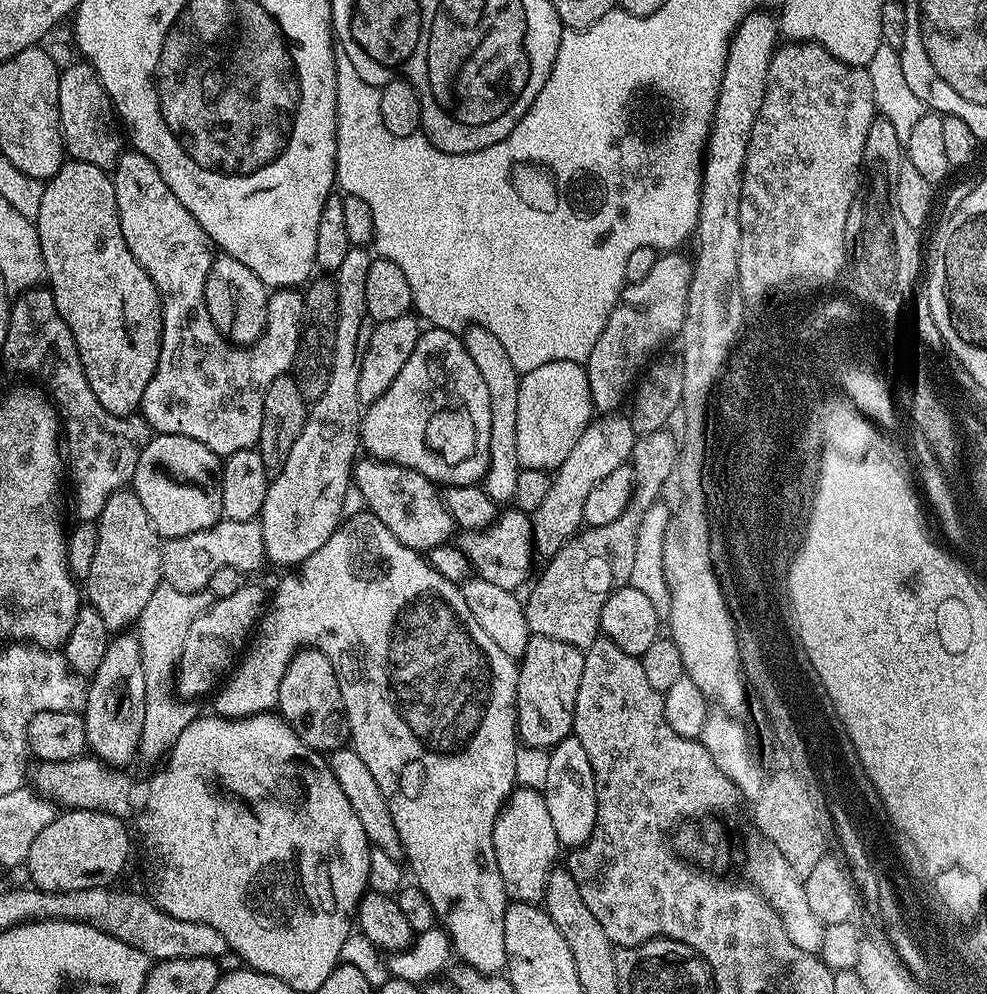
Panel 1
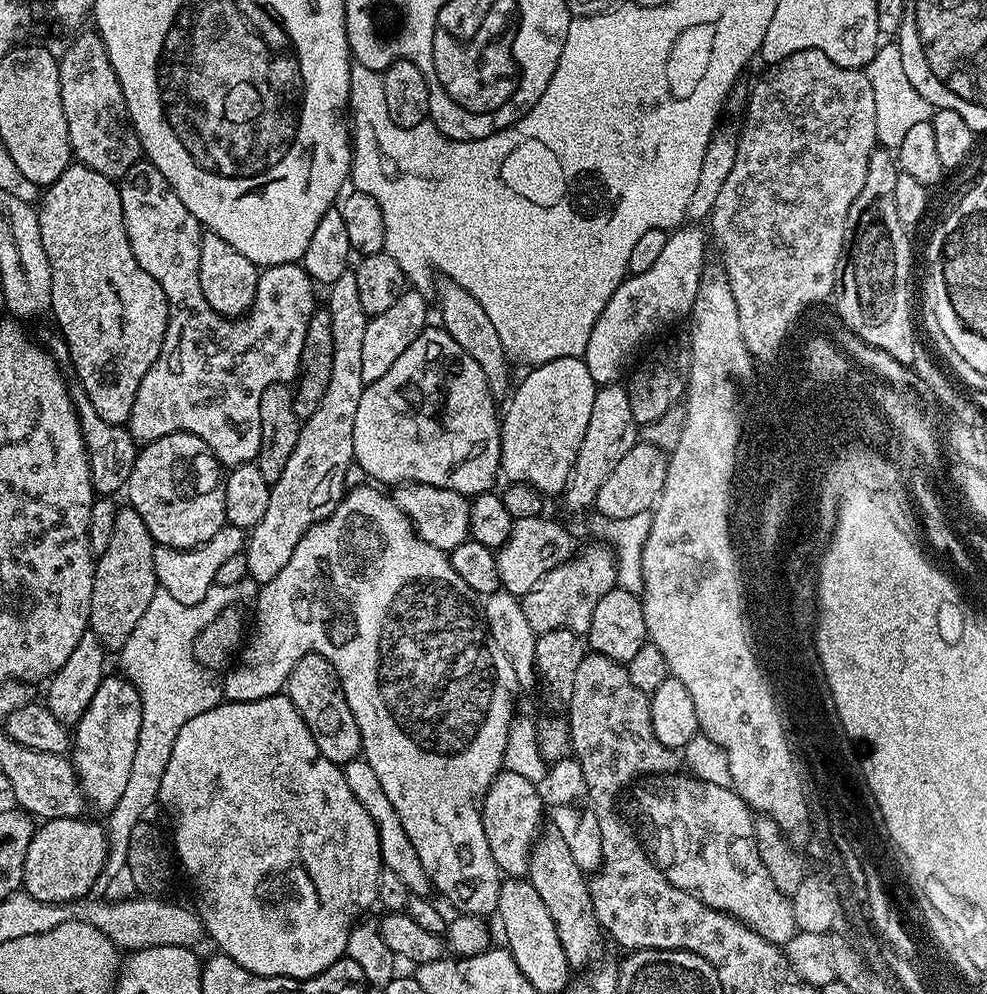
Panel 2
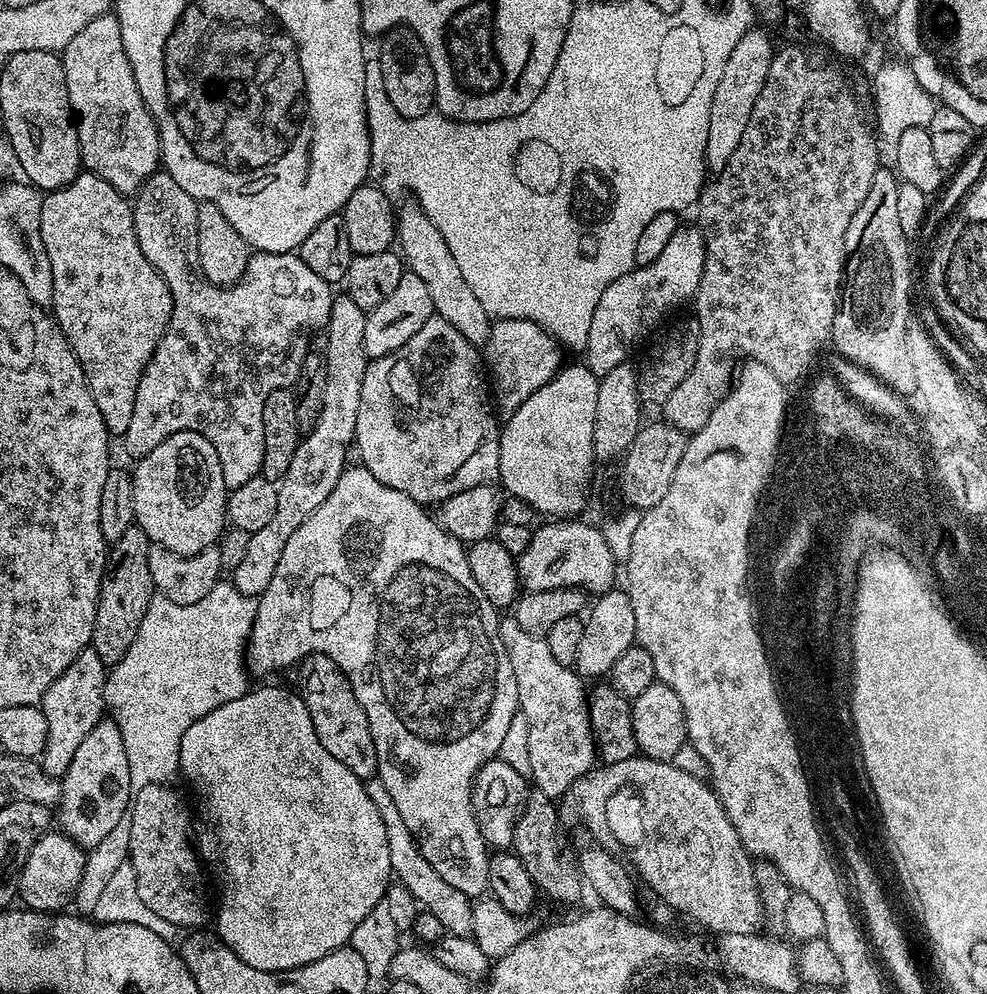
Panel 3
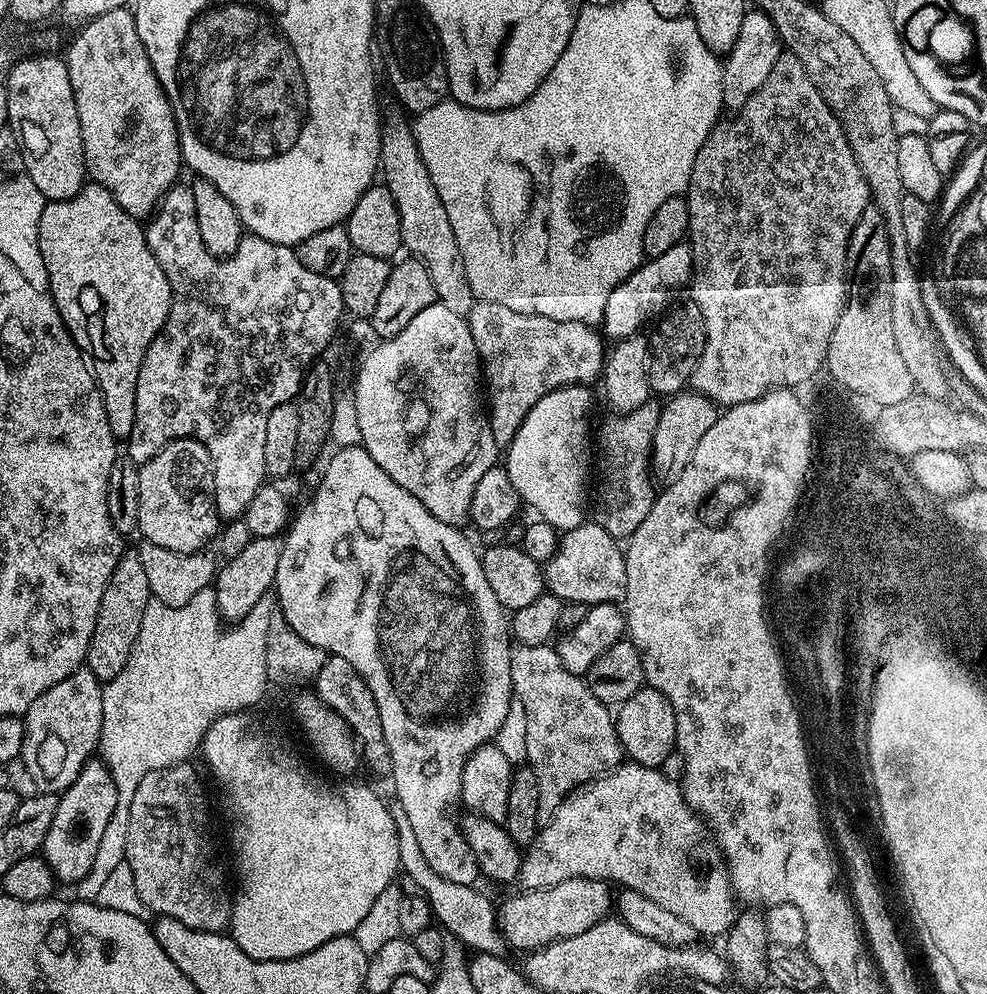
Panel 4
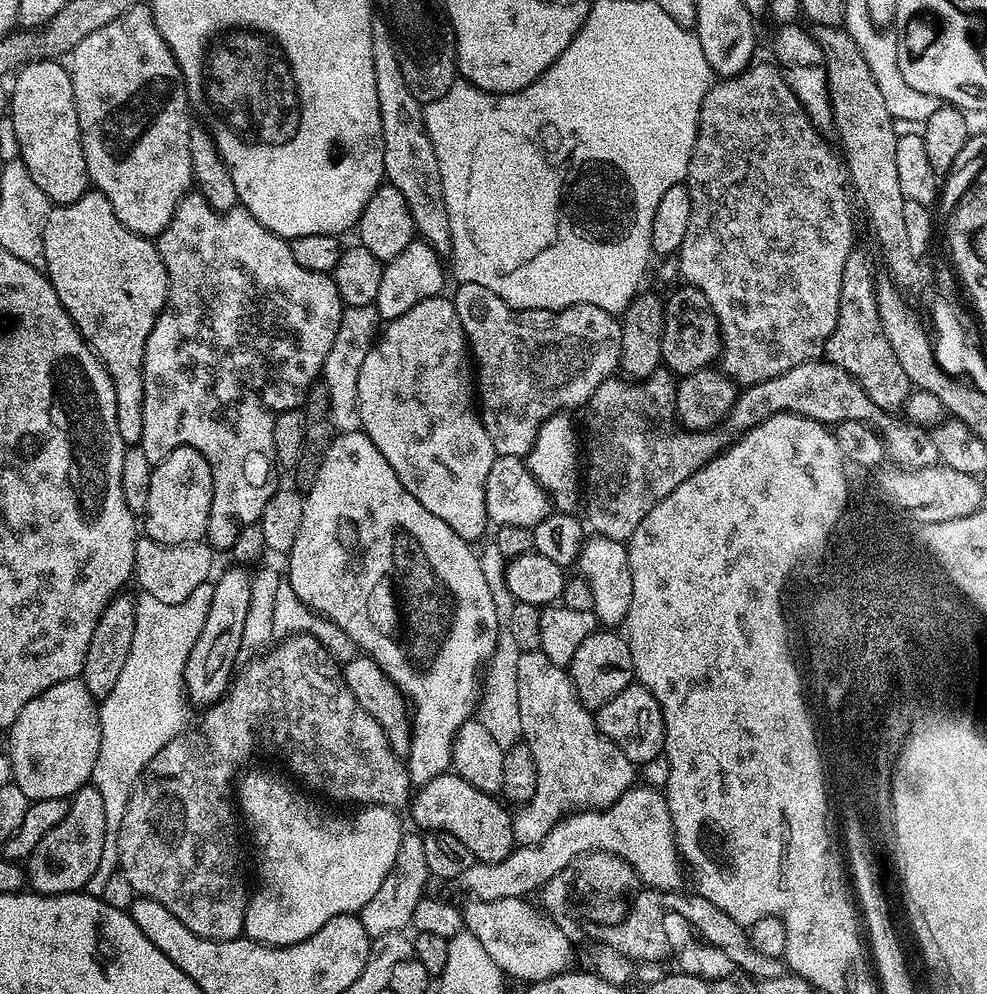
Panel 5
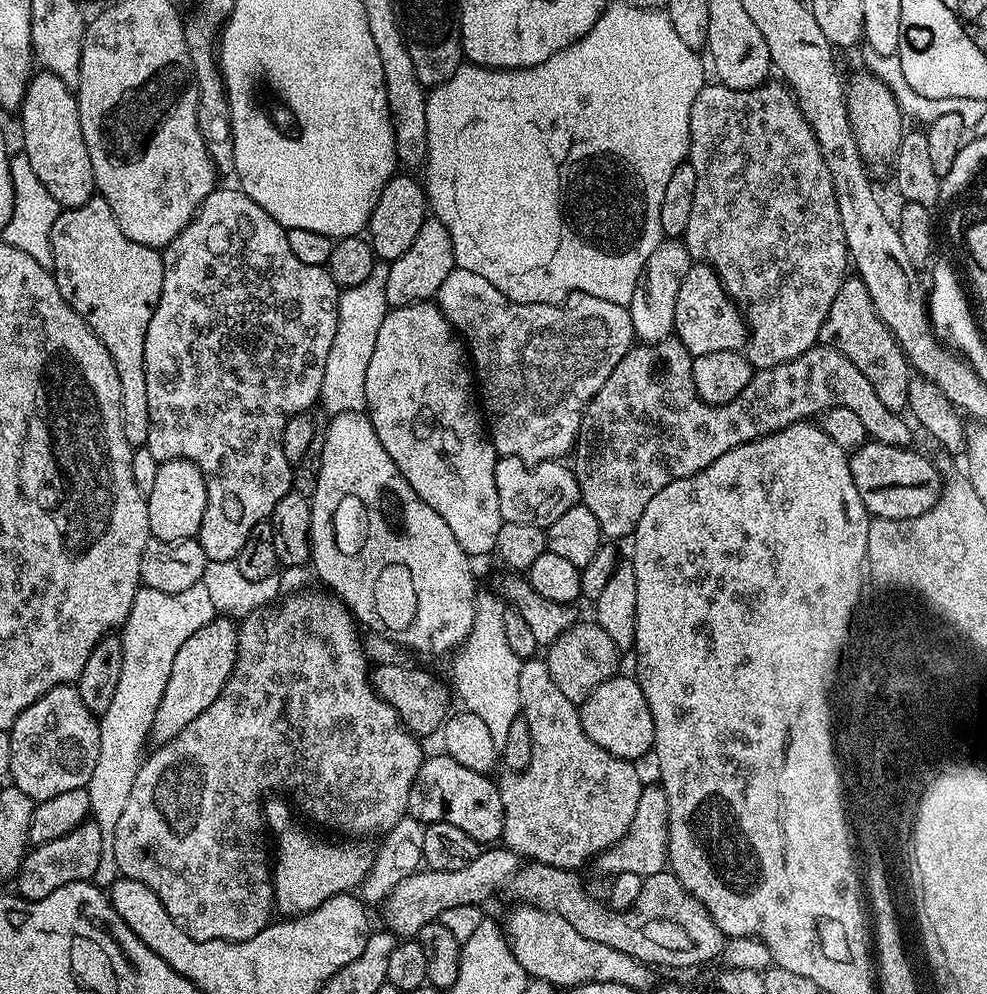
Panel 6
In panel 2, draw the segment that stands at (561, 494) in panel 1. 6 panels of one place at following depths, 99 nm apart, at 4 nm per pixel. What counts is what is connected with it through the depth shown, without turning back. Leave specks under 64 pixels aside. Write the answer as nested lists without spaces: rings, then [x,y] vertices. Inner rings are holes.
[[[613,382],[597,387],[594,410],[590,410],[590,426],[586,426],[586,438],[578,450],[578,458],[572,467],[572,476],[564,487],[562,499],[572,512],[584,512],[596,503],[598,490],[610,478],[614,466],[626,458],[626,454],[638,442],[638,425],[630,411],[630,398],[623,383]]]

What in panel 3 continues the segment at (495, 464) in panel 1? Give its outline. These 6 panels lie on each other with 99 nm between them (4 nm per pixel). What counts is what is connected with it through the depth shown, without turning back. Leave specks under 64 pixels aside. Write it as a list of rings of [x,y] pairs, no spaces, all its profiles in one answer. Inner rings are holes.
[[[411,203],[399,205],[396,221],[398,248],[407,271],[418,274],[418,278],[426,282],[426,287],[430,289],[430,302],[435,315],[450,322],[450,326],[454,326],[454,330],[458,330],[458,334],[462,334],[466,342],[483,346],[488,341],[493,321],[486,314],[486,310],[482,310],[482,302],[478,302],[478,297],[470,291],[470,282],[462,278],[460,264],[454,262],[452,248],[446,246],[444,233],[438,231],[434,222],[430,222],[430,218],[421,210],[419,203]]]

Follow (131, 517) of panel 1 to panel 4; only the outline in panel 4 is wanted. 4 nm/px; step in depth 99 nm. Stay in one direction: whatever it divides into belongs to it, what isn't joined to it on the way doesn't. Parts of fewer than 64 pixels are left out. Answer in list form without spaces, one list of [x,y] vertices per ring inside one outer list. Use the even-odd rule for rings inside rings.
[[[125,551],[124,555],[120,557],[118,566],[114,566],[114,574],[110,574],[110,582],[106,582],[106,590],[102,590],[102,602],[98,602],[94,634],[90,638],[86,661],[86,667],[94,674],[94,678],[107,682],[118,678],[118,674],[122,674],[122,669],[126,667],[126,662],[130,658],[130,650],[134,650],[134,642],[138,638],[138,630],[142,626],[142,614],[146,614],[146,606],[151,600],[153,599],[150,581],[146,579],[139,551]]]

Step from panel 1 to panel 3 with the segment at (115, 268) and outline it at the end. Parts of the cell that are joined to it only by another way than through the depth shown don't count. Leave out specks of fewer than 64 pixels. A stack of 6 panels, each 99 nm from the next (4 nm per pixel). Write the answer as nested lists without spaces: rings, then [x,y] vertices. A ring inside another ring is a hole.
[[[81,171],[66,186],[56,188],[44,196],[40,229],[42,246],[46,246],[54,278],[51,315],[63,330],[64,337],[86,374],[94,406],[98,406],[98,411],[102,413],[106,430],[113,437],[123,438],[134,414],[138,382],[170,322],[172,295],[162,274],[158,274],[158,270],[146,262],[146,254],[142,254],[142,246],[138,246],[129,197],[114,190],[110,182],[98,178],[93,172]]]

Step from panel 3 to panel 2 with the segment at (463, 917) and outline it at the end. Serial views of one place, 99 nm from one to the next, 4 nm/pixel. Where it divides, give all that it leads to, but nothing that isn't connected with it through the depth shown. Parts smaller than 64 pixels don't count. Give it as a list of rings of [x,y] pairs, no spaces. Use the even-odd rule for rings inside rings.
[[[357,758],[343,765],[343,770],[346,783],[349,784],[350,790],[354,790],[354,798],[358,798],[362,806],[366,806],[370,818],[374,820],[374,826],[378,832],[381,865],[399,877],[411,895],[428,896],[433,891],[433,886],[426,874],[426,869],[422,867],[422,861],[418,858],[418,850],[410,846],[410,838],[406,838],[406,830],[402,830],[402,818],[398,818],[398,810],[394,810],[386,790],[382,790],[382,782],[378,782],[378,774],[374,774],[370,762]]]

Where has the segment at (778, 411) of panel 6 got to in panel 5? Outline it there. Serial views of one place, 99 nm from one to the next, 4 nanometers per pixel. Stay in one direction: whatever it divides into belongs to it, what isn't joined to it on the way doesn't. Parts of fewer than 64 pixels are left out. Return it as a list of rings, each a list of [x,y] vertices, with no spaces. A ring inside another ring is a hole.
[[[826,358],[807,360],[802,362],[802,366],[794,366],[794,370],[786,370],[786,374],[778,374],[778,378],[766,378],[766,382],[747,385],[737,395],[726,427],[732,434],[743,434],[766,418],[783,412],[793,412],[825,426],[835,426],[847,420],[860,420],[863,424],[873,425],[884,442],[885,457],[897,468],[929,468],[938,460],[935,451],[920,452],[919,429],[911,428],[907,419],[895,420],[897,417],[893,413],[879,408],[853,376]],[[657,370],[635,382],[616,379],[604,380],[582,412],[582,460],[586,470],[582,474],[582,508],[584,504],[587,527],[595,535],[627,542],[638,530],[638,522],[674,486],[724,451],[726,439],[720,430],[689,432],[678,427],[678,380],[673,373]]]

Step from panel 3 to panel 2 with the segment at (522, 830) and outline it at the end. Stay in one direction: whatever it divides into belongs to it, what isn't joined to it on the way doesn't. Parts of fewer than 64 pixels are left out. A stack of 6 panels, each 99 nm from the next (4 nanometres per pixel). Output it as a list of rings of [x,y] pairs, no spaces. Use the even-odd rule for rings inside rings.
[[[545,827],[536,837],[526,878],[532,883],[534,890],[538,890],[550,918],[554,918],[554,926],[560,935],[562,950],[566,954],[569,967],[576,969],[584,968],[587,964],[595,965],[595,960],[604,952],[606,936],[594,914],[594,902],[588,889],[589,877],[580,869],[578,862],[574,862],[570,850],[566,847],[566,841],[556,828]]]

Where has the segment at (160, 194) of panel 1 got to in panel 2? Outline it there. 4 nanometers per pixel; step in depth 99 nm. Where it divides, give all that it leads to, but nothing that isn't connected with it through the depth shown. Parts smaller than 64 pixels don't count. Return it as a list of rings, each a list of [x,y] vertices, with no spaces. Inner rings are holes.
[[[141,158],[136,161],[134,166],[130,166],[130,170],[119,181],[118,187],[122,198],[122,214],[126,222],[126,234],[130,238],[130,250],[134,250],[134,258],[138,258],[138,266],[142,266],[142,270],[146,270],[146,274],[150,274],[150,278],[154,278],[154,282],[158,282],[158,286],[162,286],[162,294],[166,294],[166,302],[168,303],[168,325],[162,342],[162,350],[158,354],[154,366],[150,366],[150,370],[146,370],[146,378],[142,378],[142,386],[138,386],[138,398],[134,398],[134,410],[130,410],[130,418],[126,427],[141,445],[154,442],[158,438],[166,438],[166,434],[174,434],[175,432],[194,434],[198,438],[202,438],[202,442],[206,442],[208,449],[228,470],[242,464],[253,463],[260,453],[260,443],[262,442],[261,415],[259,413],[262,390],[266,390],[266,386],[271,384],[288,384],[295,381],[300,371],[302,342],[306,338],[306,326],[310,326],[310,318],[318,307],[318,301],[316,301],[317,285],[309,278],[308,271],[299,263],[270,266],[266,272],[268,276],[272,276],[272,280],[262,278],[258,282],[256,297],[249,312],[235,318],[218,314],[212,309],[210,302],[206,302],[206,294],[202,294],[202,282],[198,282],[198,254],[200,253],[202,225],[196,221],[194,214],[190,214],[190,210],[186,210],[186,206],[182,206],[182,198],[178,198],[178,194],[174,194],[174,190],[170,186],[170,182],[166,182],[166,178],[162,178],[162,170],[158,170],[158,166],[151,164],[147,158]]]

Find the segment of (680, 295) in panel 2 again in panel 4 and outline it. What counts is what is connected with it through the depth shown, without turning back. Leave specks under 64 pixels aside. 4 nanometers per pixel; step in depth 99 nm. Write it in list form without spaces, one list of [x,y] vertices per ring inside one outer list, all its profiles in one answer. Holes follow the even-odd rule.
[[[685,242],[662,254],[645,259],[644,263],[637,266],[633,272],[629,272],[626,279],[620,281],[620,285],[612,289],[609,301],[606,302],[602,332],[609,341],[617,342],[625,340],[627,336],[637,335],[644,323],[655,321],[677,299],[680,291],[689,287],[692,278],[692,245]]]

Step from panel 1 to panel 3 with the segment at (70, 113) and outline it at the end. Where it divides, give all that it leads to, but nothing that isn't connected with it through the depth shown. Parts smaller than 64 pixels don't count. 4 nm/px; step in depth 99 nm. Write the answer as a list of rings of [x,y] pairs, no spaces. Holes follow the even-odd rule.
[[[115,15],[94,18],[94,22],[88,23],[70,41],[70,46],[64,48],[62,59],[72,115],[78,118],[76,129],[80,143],[81,165],[98,178],[110,182],[114,190],[125,194],[139,192],[140,187],[161,167],[160,135],[146,102],[142,102],[142,94],[138,94],[138,82],[134,80],[134,70],[126,58],[126,50],[122,44],[122,30]]]

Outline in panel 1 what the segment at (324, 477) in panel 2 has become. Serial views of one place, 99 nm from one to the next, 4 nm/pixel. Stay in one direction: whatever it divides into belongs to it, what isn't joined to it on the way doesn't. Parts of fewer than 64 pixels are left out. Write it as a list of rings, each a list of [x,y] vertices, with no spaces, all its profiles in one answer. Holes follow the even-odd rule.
[[[353,246],[342,261],[342,266],[334,274],[338,290],[338,330],[334,338],[334,366],[330,370],[330,386],[308,409],[306,426],[302,426],[302,434],[298,434],[298,442],[290,449],[290,458],[286,458],[286,466],[282,466],[282,474],[271,477],[266,494],[265,504],[261,508],[258,523],[262,530],[262,546],[264,559],[269,565],[277,564],[280,570],[292,570],[303,564],[318,546],[322,546],[336,533],[342,523],[344,512],[344,495],[350,492],[350,481],[354,459],[357,457],[360,444],[360,421],[362,405],[358,398],[358,374],[360,359],[364,356],[366,346],[370,342],[370,334],[374,322],[366,310],[366,274],[370,274],[373,257],[368,256],[369,249],[364,246]]]

